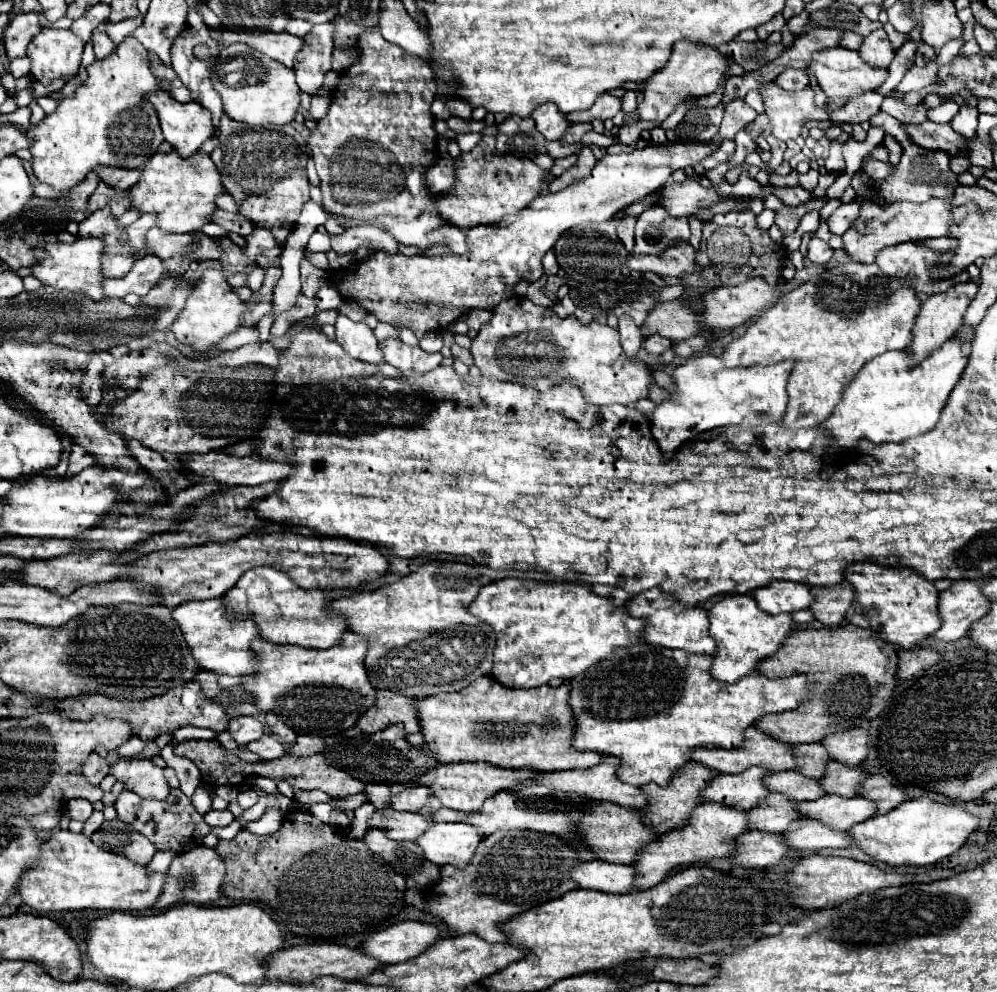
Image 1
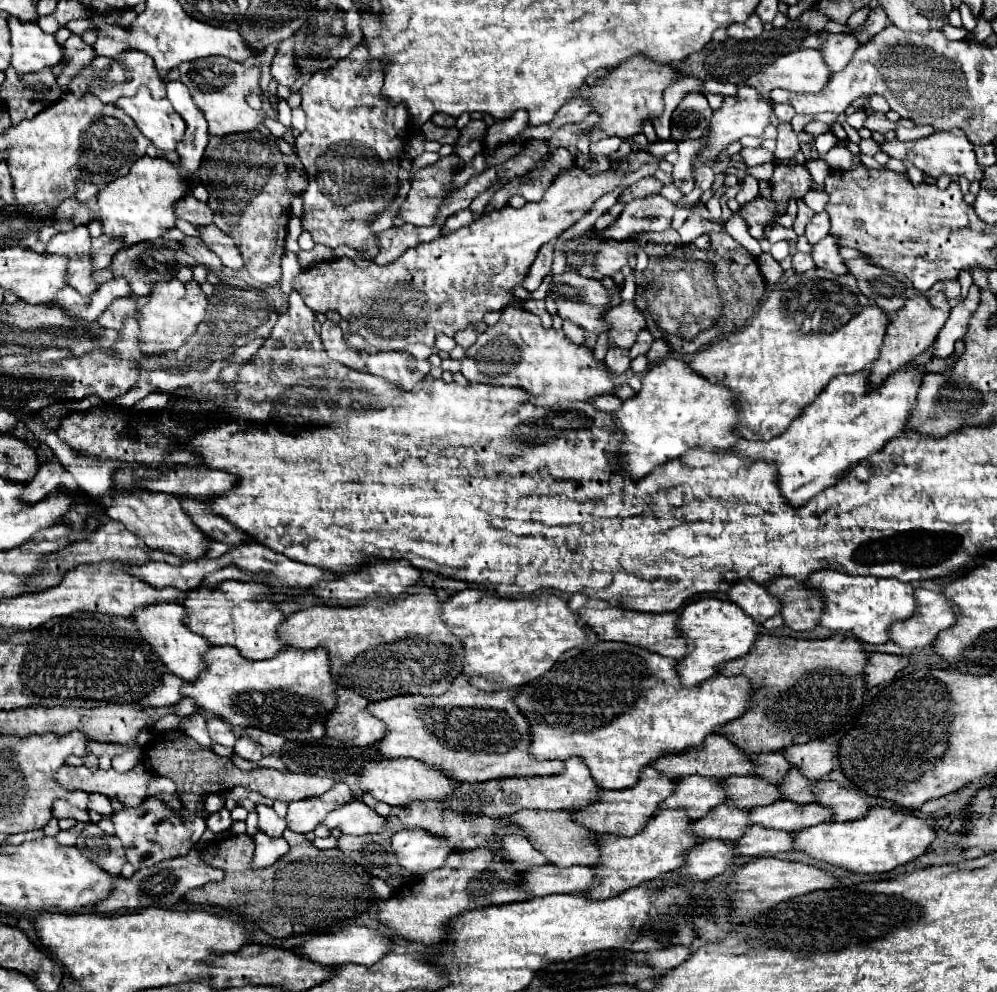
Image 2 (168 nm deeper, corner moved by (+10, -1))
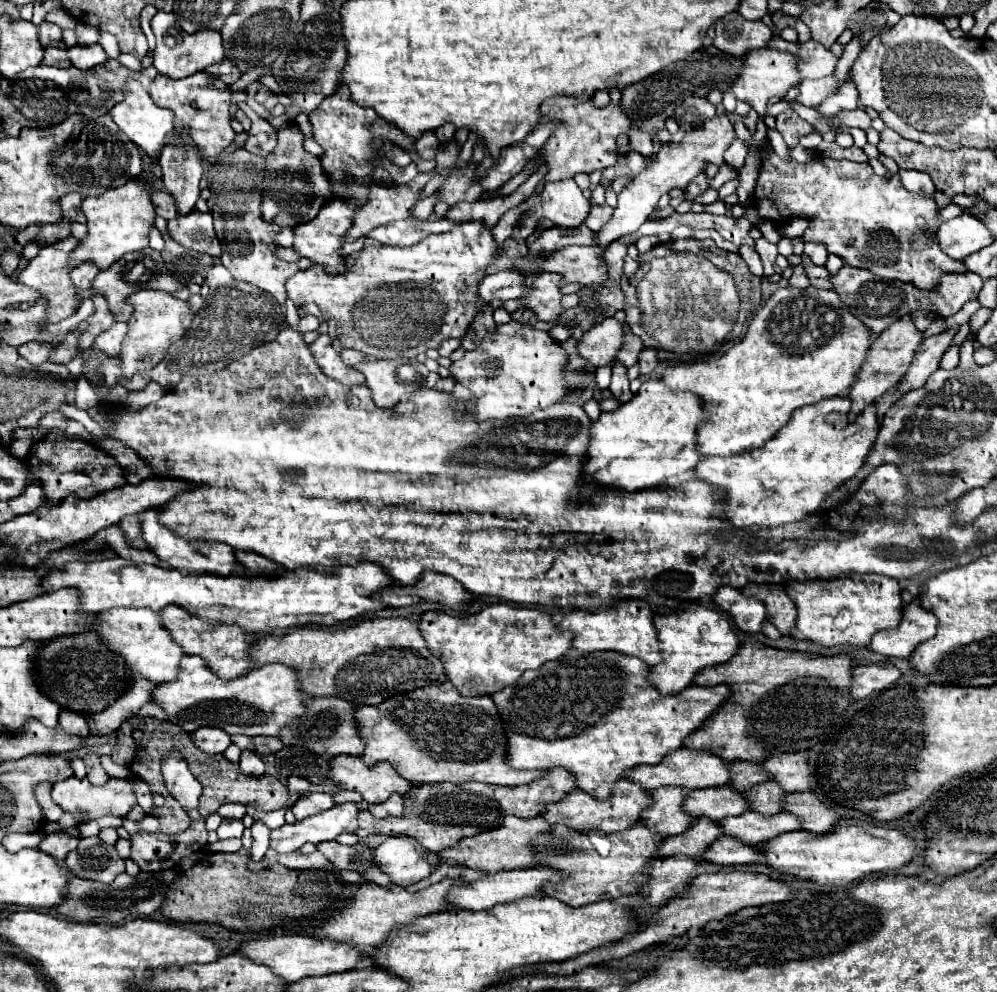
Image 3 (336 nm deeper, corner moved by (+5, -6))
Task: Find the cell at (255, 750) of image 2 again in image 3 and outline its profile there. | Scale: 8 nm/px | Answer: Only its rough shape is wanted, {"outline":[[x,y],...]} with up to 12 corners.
{"outline":[[243,751],[239,767],[245,775],[259,777],[265,763],[255,751]]}

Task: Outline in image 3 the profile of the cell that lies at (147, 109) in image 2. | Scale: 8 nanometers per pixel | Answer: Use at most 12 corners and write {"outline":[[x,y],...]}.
{"outline":[[135,81],[109,115],[153,163],[175,129],[171,109]]}

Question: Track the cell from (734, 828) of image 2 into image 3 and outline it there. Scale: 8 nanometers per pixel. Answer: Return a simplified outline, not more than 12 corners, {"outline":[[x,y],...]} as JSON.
{"outline":[[707,817],[693,821],[691,829],[667,837],[661,857],[699,857],[717,837],[719,823]]}

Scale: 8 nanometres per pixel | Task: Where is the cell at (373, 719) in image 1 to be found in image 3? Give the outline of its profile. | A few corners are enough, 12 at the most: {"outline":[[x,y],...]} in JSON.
{"outline":[[307,697],[307,715],[283,729],[285,745],[319,755],[361,755],[355,707]]}

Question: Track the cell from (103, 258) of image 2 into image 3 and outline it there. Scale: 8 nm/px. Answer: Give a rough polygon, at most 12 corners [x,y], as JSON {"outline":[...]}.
{"outline":[[93,263],[79,265],[71,271],[77,289],[93,287],[93,277],[101,269]]}

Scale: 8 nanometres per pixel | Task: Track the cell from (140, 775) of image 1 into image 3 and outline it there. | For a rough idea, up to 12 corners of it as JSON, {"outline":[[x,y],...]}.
{"outline":[[87,779],[53,785],[53,801],[89,819],[127,815],[137,805],[129,779],[95,787]]}

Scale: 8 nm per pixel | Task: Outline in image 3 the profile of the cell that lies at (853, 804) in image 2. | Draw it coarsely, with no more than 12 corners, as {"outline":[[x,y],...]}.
{"outline":[[789,793],[783,809],[811,833],[827,833],[841,819],[815,793]]}

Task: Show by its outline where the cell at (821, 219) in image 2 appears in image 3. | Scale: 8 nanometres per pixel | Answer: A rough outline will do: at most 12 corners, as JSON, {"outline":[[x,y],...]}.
{"outline":[[805,243],[805,255],[815,265],[825,265],[829,253],[825,245]]}

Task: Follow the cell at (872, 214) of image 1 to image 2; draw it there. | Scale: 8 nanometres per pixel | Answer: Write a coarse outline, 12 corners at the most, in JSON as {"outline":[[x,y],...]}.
{"outline":[[826,236],[812,248],[818,268],[846,274],[836,236]]}

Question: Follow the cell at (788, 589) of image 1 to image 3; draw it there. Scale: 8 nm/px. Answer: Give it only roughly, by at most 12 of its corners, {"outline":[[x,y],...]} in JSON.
{"outline":[[723,585],[713,601],[745,633],[767,619],[761,601]]}

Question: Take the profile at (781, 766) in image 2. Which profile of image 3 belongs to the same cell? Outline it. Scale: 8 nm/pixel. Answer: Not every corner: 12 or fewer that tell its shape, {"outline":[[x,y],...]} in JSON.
{"outline":[[729,763],[729,787],[747,789],[771,779],[759,763]]}

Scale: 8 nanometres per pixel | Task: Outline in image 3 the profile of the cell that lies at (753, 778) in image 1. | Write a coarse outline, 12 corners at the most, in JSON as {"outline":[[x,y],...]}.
{"outline":[[655,789],[641,819],[659,837],[685,833],[687,789]]}

